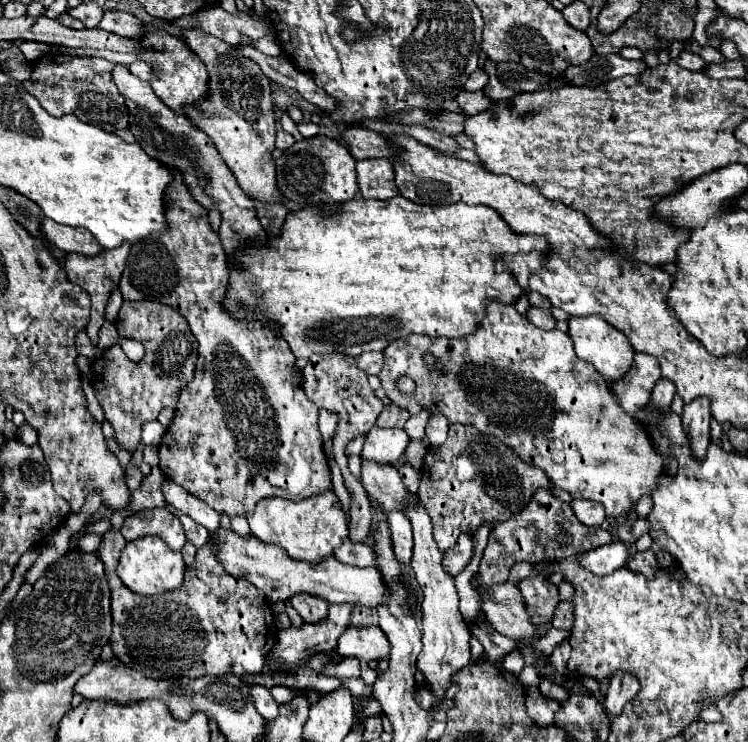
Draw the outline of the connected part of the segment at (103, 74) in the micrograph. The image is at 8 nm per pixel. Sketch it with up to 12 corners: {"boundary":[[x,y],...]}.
{"boundary":[[40,58],[26,90],[52,116],[128,128],[114,62]]}

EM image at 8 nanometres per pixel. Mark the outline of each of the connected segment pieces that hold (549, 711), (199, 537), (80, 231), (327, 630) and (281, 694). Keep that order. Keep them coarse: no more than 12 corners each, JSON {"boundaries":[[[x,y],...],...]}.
{"boundaries":[[[538,688],[526,692],[528,716],[538,726],[554,724],[560,702]],[[172,504],[168,510],[178,516],[188,542],[200,548],[210,532]],[[44,218],[40,230],[64,252],[94,256],[102,246],[84,228]],[[330,606],[320,624],[280,630],[270,662],[296,666],[334,650],[352,606]],[[272,686],[270,692],[276,702],[288,702],[294,690],[286,686]]]}

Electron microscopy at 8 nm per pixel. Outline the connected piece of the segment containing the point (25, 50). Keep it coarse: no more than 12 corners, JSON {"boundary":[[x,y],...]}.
{"boundary":[[24,41],[20,50],[28,60],[38,60],[51,47],[36,41]]}

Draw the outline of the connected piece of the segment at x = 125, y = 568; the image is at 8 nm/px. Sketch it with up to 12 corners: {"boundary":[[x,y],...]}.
{"boundary":[[158,536],[122,550],[116,574],[132,592],[176,590],[186,564]]}

